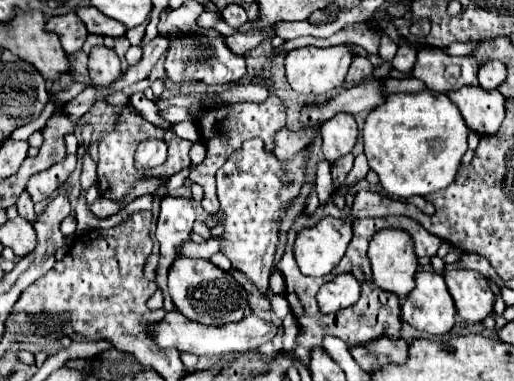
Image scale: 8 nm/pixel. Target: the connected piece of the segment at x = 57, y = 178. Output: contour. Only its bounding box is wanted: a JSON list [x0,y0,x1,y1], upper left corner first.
[27,134,77,202]

